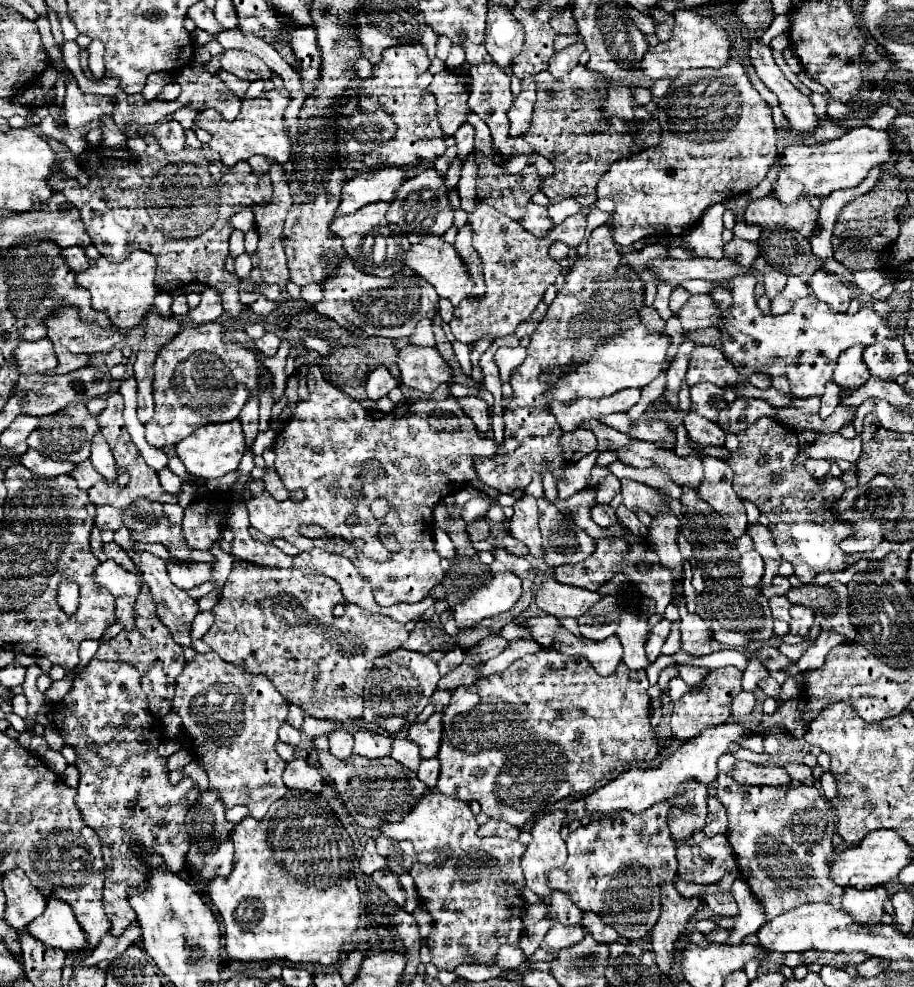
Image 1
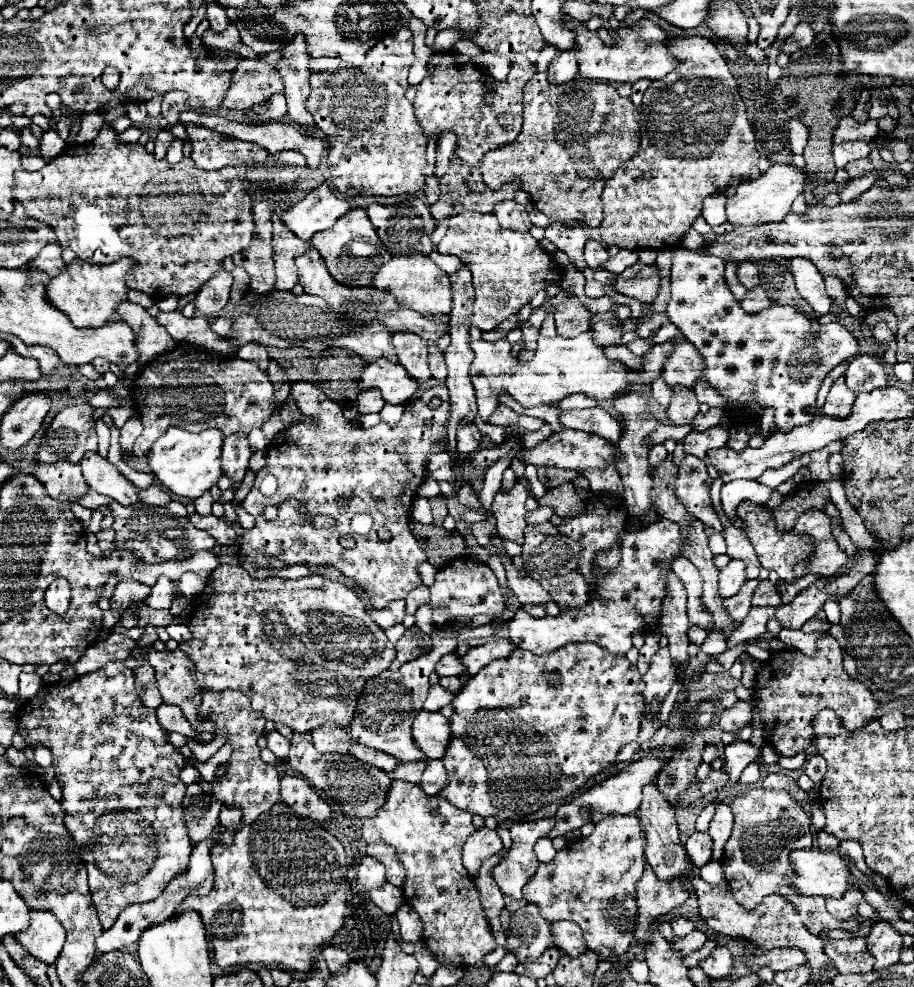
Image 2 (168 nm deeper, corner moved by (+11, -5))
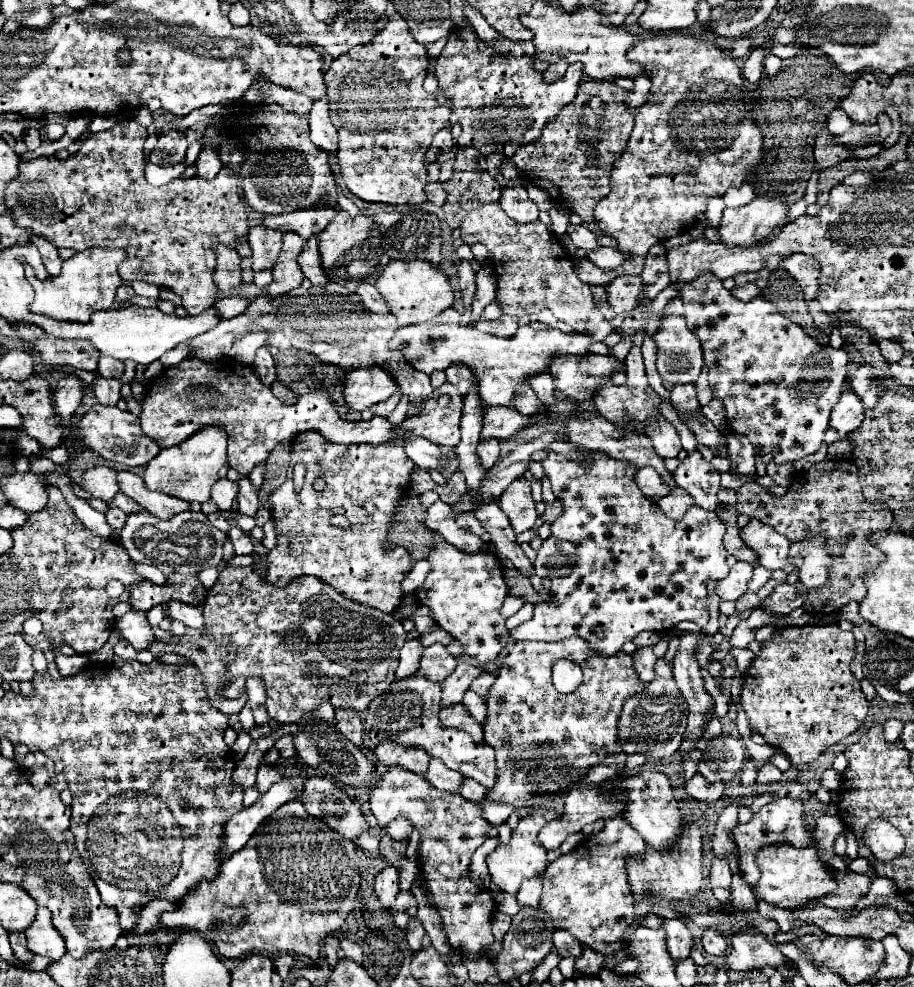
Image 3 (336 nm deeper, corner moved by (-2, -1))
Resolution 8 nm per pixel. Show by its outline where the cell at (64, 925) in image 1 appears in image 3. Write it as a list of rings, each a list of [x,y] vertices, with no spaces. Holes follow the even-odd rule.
[[[44,906],[38,908],[38,916],[32,922],[32,928],[26,930],[26,940],[28,940],[28,950],[34,954],[50,956],[52,960],[58,960],[60,956],[66,954],[66,944],[64,938],[56,932],[52,926],[52,912]]]

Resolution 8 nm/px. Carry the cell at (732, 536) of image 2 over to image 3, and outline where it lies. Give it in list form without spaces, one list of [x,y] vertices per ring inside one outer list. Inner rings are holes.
[[[738,524],[734,528],[728,528],[728,532],[724,534],[724,546],[726,546],[728,554],[732,554],[734,558],[756,566],[754,552],[744,544],[744,540],[740,540],[740,526]]]

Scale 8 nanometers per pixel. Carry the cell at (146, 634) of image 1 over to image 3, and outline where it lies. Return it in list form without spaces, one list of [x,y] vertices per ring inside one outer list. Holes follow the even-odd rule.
[[[108,508],[106,520],[108,520],[108,524],[110,524],[110,528],[114,532],[120,532],[124,528],[124,524],[126,524],[126,514],[120,508]]]

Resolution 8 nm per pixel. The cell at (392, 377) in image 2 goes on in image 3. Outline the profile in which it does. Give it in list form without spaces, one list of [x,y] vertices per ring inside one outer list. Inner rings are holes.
[[[370,366],[370,368],[350,370],[346,374],[344,400],[350,404],[350,408],[354,408],[358,412],[362,412],[398,392],[400,392],[400,388],[396,388],[396,380],[392,380],[392,376],[388,376],[386,368]]]

